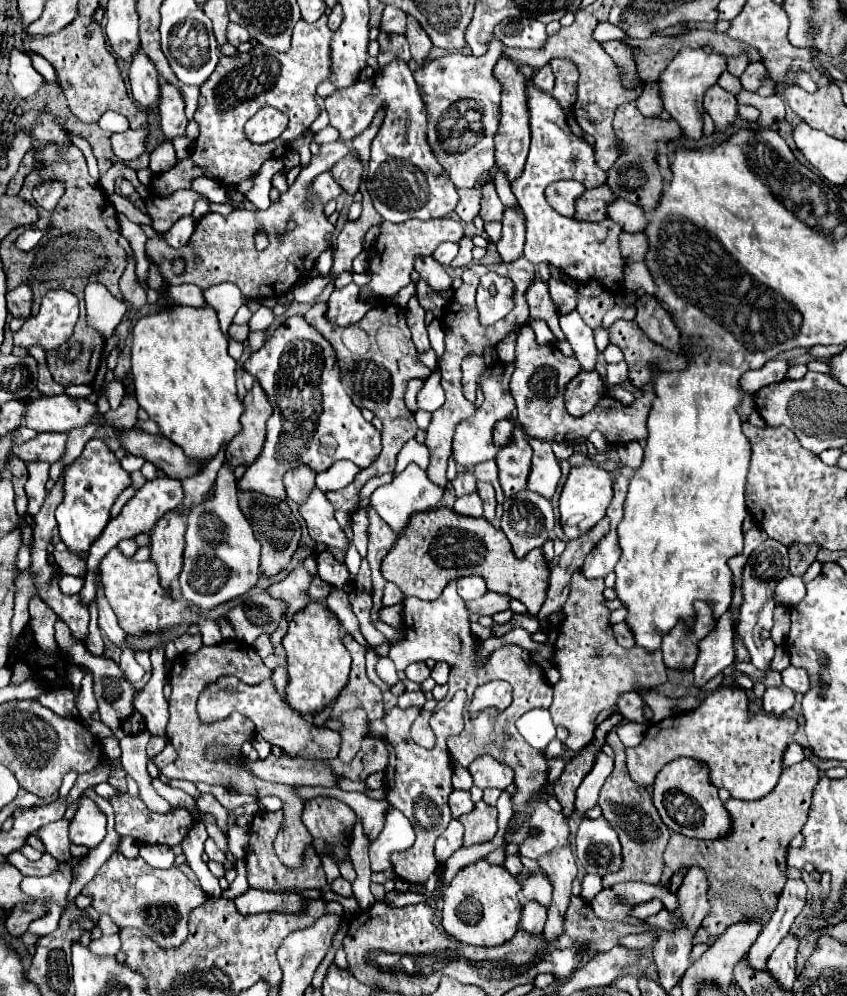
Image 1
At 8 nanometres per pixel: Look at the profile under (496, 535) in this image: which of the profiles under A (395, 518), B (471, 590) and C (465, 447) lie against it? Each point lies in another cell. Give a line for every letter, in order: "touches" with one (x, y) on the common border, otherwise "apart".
A: touches (412, 514)
B: touches (476, 575)
C: apart

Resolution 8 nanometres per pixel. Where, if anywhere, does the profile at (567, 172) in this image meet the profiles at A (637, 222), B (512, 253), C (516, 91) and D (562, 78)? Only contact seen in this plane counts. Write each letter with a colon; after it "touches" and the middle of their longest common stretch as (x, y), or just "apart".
A: touches (615, 222)
B: touches (525, 235)
C: touches (529, 131)
D: touches (558, 103)

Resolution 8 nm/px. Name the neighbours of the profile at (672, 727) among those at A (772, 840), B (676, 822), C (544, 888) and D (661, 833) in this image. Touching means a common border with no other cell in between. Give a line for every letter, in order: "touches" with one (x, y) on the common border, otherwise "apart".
A: touches (761, 797)
B: touches (691, 758)
C: apart
D: touches (628, 771)

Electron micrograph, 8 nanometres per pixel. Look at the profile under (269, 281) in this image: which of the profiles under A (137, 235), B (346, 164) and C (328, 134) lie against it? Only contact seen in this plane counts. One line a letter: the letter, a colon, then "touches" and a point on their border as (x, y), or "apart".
A: touches (145, 249)
B: touches (339, 161)
C: touches (329, 143)

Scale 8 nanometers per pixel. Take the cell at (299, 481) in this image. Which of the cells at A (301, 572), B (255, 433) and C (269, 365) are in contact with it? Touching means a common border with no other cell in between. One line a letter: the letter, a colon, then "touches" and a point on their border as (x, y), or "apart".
A: apart
B: apart
C: touches (293, 469)

